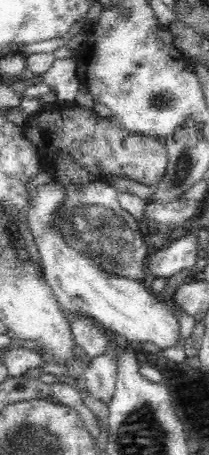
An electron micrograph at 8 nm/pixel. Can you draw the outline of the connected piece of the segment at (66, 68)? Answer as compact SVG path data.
M55 59L52 67L42 73L42 81L52 87L52 91L62 103L74 103L74 97L81 85L78 75L78 63L75 59Z

